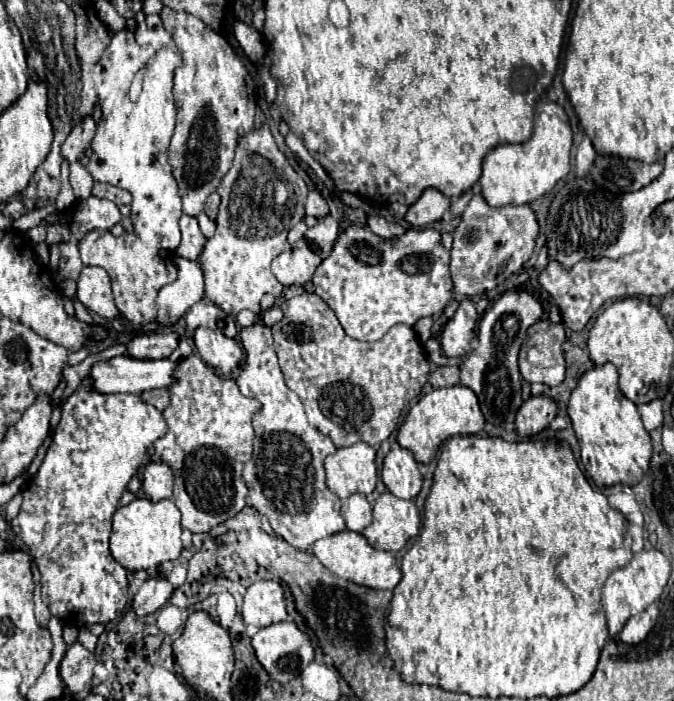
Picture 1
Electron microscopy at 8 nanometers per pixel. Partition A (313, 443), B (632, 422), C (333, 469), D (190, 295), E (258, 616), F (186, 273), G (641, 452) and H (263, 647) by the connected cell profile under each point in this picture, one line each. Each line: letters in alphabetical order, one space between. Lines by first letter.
A
B G
C
D F
E
H

